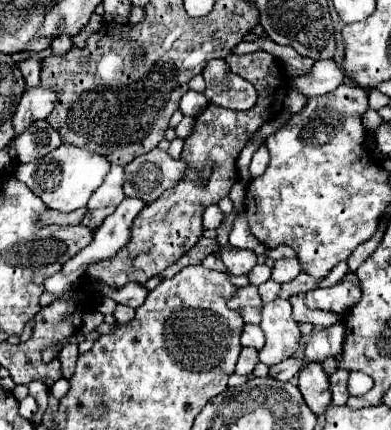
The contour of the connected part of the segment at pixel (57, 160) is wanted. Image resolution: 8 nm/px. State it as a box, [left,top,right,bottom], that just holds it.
[16,143,112,211]

